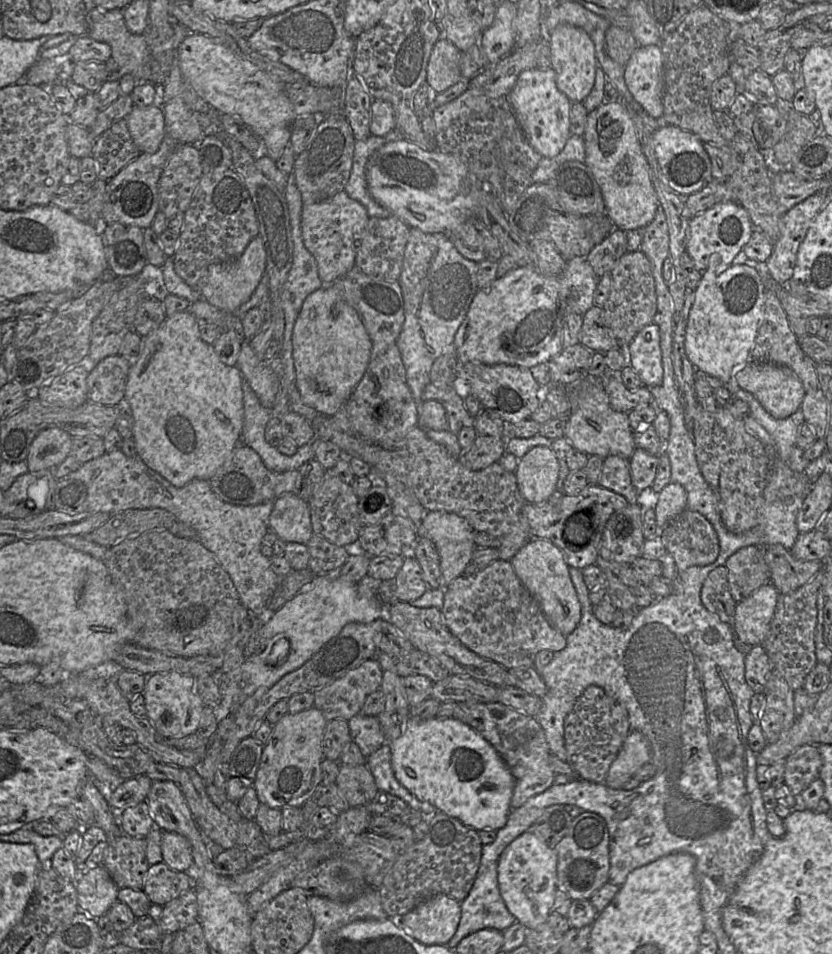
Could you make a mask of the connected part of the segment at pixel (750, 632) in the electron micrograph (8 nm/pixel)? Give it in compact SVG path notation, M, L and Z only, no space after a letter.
M769 581L737 603L733 632L739 640L752 647L762 644L769 633L779 595Z

